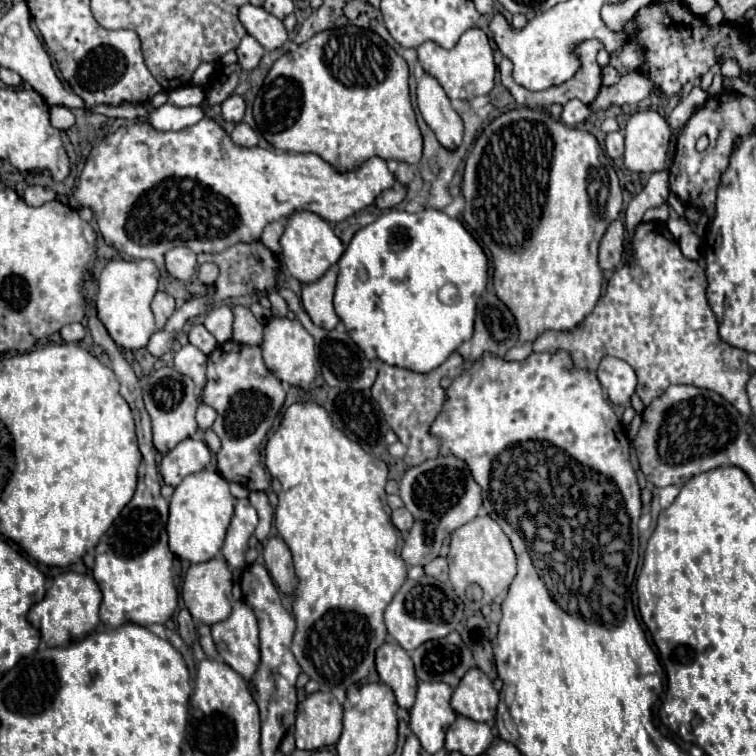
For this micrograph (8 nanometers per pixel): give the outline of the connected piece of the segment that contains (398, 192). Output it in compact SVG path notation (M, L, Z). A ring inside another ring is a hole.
M395 184L393 188L381 192L375 204L377 204L381 210L389 210L389 208L399 206L399 204L405 200L405 196L407 196L407 188L405 188L403 184Z

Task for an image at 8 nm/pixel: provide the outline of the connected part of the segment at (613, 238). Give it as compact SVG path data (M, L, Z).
M621 220L611 222L599 246L599 266L603 270L615 270L623 264L623 240L625 240L623 222Z

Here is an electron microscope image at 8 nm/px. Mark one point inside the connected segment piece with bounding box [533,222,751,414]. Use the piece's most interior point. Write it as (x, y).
(654, 315)

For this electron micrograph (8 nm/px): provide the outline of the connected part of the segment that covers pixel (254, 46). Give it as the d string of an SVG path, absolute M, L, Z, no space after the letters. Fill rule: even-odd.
M249 34L241 40L241 44L239 44L239 48L237 48L239 64L241 64L243 70L253 70L253 68L261 62L263 54L265 54L263 46L261 46L253 36L249 36Z

